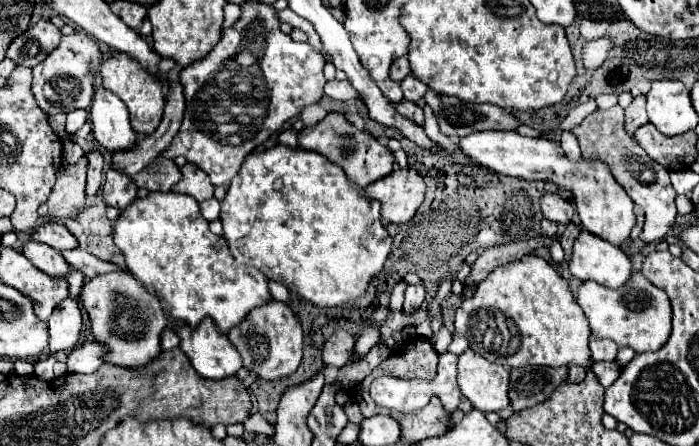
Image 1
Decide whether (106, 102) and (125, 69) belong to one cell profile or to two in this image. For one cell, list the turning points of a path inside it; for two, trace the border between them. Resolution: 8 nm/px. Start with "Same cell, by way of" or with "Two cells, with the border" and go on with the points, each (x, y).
Two cells, with the border (102, 86), (108, 91), (115, 93), (126, 104), (132, 129), (140, 137)

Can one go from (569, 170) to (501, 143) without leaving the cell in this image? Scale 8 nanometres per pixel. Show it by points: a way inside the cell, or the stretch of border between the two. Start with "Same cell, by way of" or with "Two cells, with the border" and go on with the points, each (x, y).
Same cell, by way of (534, 159)

